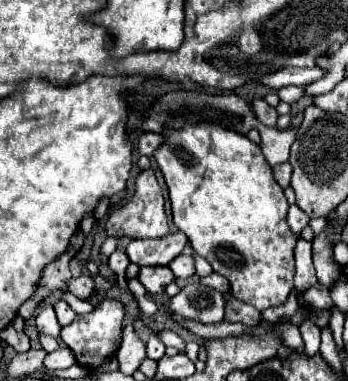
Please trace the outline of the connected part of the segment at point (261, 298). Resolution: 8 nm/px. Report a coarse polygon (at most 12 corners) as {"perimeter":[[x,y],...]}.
{"perimeter":[[166,129],[174,225],[258,311],[294,287],[296,235],[260,147]]}

